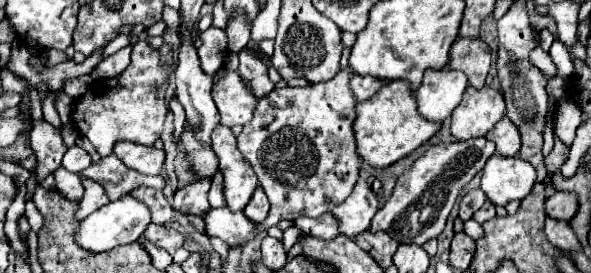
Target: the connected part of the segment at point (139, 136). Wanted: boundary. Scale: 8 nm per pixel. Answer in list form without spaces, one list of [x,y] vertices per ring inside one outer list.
[[[140,40],[132,48],[130,66],[124,72],[96,82],[90,92],[76,100],[70,122],[82,136],[92,142],[100,156],[110,156],[116,140],[130,140],[136,144],[152,146],[162,134],[162,124],[168,110],[164,96],[174,68],[176,64],[162,62],[158,48],[152,48]]]

